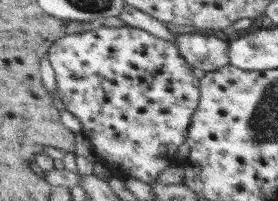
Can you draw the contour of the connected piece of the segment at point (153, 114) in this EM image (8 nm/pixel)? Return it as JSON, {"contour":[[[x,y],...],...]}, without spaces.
{"contour":[[[128,25],[116,27],[98,27],[92,31],[87,31],[79,34],[64,35],[64,37],[57,39],[47,51],[48,59],[55,71],[56,91],[64,109],[70,111],[82,125],[81,133],[90,141],[97,160],[104,165],[109,165],[109,168],[114,167],[120,173],[126,173],[130,177],[140,179],[144,183],[152,183],[158,179],[160,173],[170,166],[170,161],[174,157],[179,157],[177,154],[178,147],[186,141],[186,134],[188,134],[188,126],[192,119],[194,110],[198,107],[200,99],[200,83],[199,79],[194,76],[193,67],[180,55],[180,51],[176,45],[165,39],[160,39],[144,29],[136,27],[129,27]]]}

